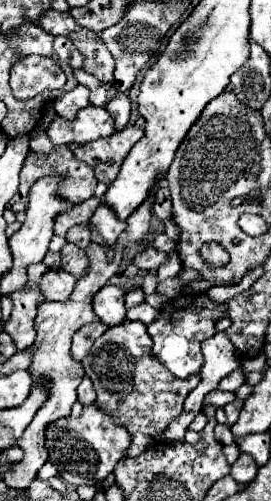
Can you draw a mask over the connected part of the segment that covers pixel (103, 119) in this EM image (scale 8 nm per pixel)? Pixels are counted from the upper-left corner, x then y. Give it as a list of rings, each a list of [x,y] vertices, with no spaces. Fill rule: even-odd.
[[[91,104],[79,110],[75,120],[65,120],[57,116],[47,128],[47,136],[57,146],[69,144],[69,142],[87,144],[93,138],[103,138],[103,136],[109,136],[111,132],[115,132],[115,128],[107,110]]]

